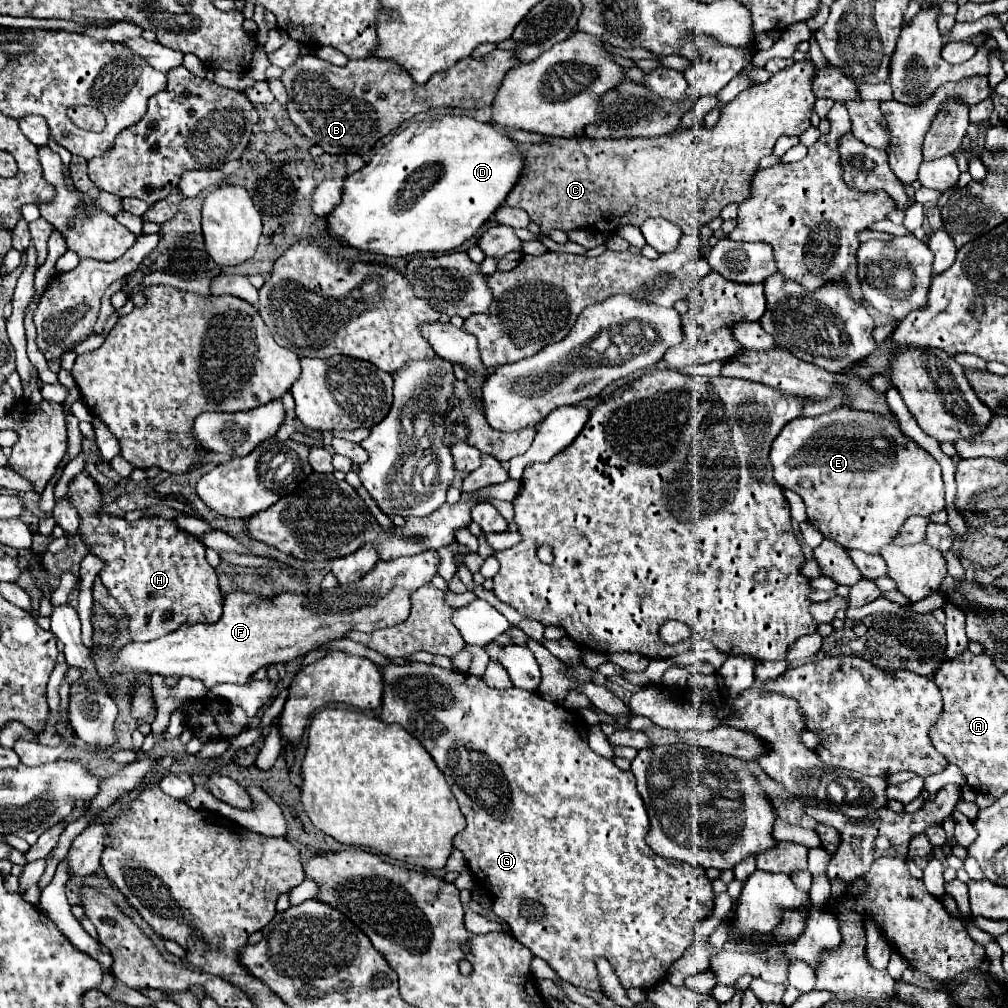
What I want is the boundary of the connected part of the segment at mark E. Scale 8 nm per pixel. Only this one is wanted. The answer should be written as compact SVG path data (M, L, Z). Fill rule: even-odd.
M839 406L837 410L829 412L829 414L821 414L821 416L813 416L813 418L805 418L805 416L799 416L795 420L791 420L789 424L785 424L785 428L781 430L781 434L775 438L773 446L771 446L771 454L769 454L769 460L773 464L773 476L777 480L777 484L785 490L793 490L797 492L805 506L807 506L807 518L809 522L829 540L841 544L843 548L847 550L863 550L867 554L879 554L881 548L885 544L891 544L893 536L897 534L899 526L903 524L905 518L913 516L913 514L921 514L921 516L929 516L933 512L939 512L945 508L945 488L943 488L943 478L941 478L941 466L939 462L927 452L923 450L917 442L913 442L899 426L897 420L893 418L887 418L887 416L881 416L877 412L857 412L855 408L847 408L847 406Z

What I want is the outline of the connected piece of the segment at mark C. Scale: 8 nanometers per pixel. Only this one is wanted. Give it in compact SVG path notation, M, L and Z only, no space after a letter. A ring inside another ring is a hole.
M801 60L795 62L783 70L779 70L777 74L773 74L765 84L753 84L749 90L743 90L735 100L731 100L723 110L721 110L721 120L719 124L707 132L707 128L703 128L701 124L685 130L685 132L673 132L667 136L657 136L657 138L623 138L623 140L589 140L589 138L549 138L543 144L521 144L519 148L523 150L525 156L525 172L521 174L517 186L511 190L511 194L507 196L505 204L507 206L515 206L515 208L523 208L529 218L533 222L537 222L541 226L541 234L549 234L549 230L559 228L563 232L569 232L573 228L591 228L591 230L603 230L603 233L608 233L618 230L619 227L625 224L633 224L633 226L641 226L647 218L651 216L661 216L673 224L677 224L681 228L683 234L695 234L701 226L705 226L707 222L711 222L713 218L719 218L721 210L731 204L737 202L741 204L749 194L751 194L751 176L755 174L755 170L759 168L759 160L763 156L769 156L773 152L773 146L777 142L777 138L781 136L799 136L801 132L805 132L811 126L811 112L815 106L815 96L813 96L813 74L817 74L817 68L811 60Z

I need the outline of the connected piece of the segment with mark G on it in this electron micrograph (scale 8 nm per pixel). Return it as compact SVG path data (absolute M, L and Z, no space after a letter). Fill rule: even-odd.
M413 662L405 666L385 666L383 670L385 670L383 674L385 690L397 690L397 692L401 690L401 704L383 704L381 720L387 724L397 722L409 734L413 734L431 754L437 768L447 776L445 780L451 792L455 794L463 816L467 818L467 826L453 838L453 846L463 852L479 884L485 884L489 888L485 892L493 900L493 912L507 922L513 938L521 942L523 946L527 946L535 956L543 958L565 982L571 982L573 986L599 990L595 958L607 958L625 988L647 988L647 986L655 986L663 982L669 976L669 968L679 958L683 958L683 954L693 946L695 926L713 912L715 894L711 888L711 880L707 878L703 868L693 868L691 864L685 864L685 862L661 858L645 844L645 836L649 834L651 824L649 824L645 804L641 796L637 794L635 778L631 770L619 770L611 760L593 752L587 744L585 720L559 704L547 702L537 692L527 692L515 686L507 690L495 690L495 688L489 688L477 676L449 672L439 666L431 666L423 662Z

